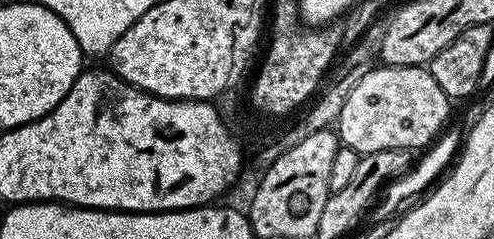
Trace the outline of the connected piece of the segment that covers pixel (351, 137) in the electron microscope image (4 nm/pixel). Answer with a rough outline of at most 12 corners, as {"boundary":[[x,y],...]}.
{"boundary":[[378,65],[349,90],[340,144],[430,148],[447,94],[422,67]]}

